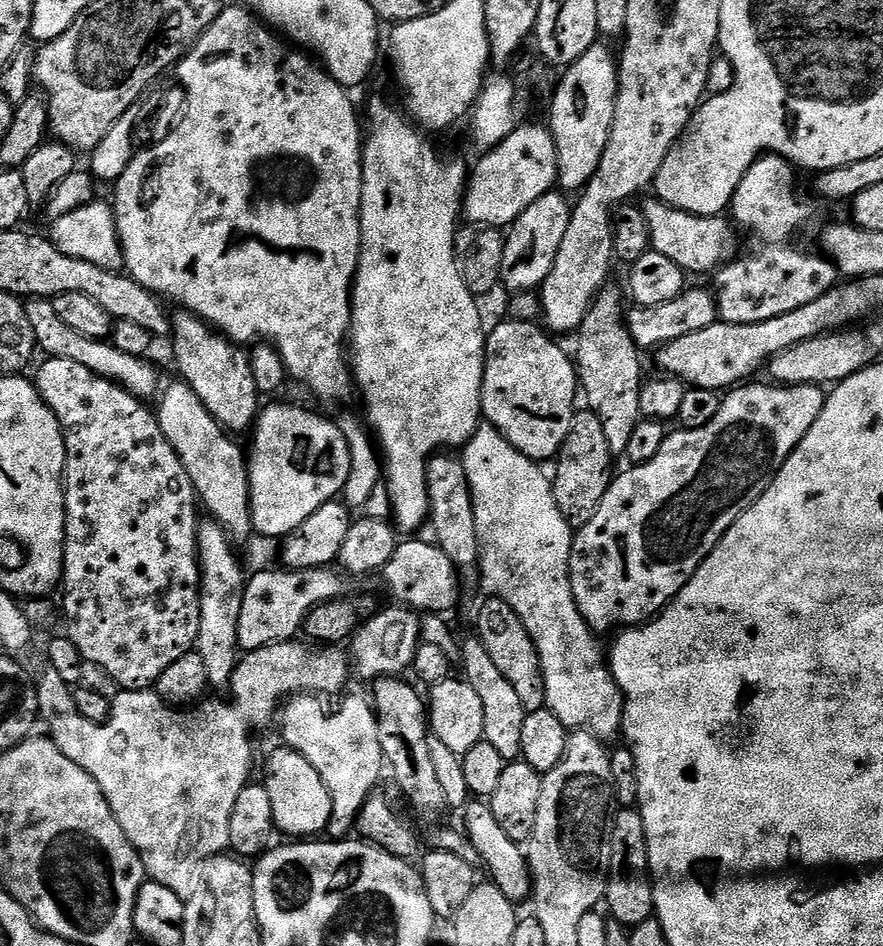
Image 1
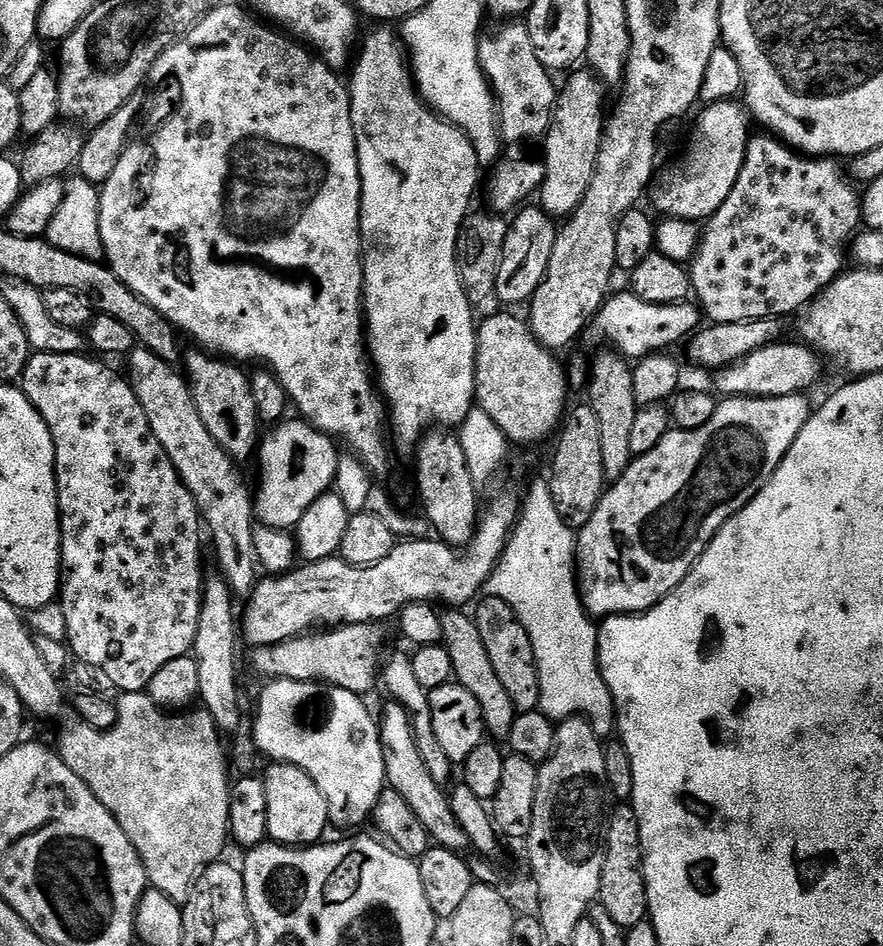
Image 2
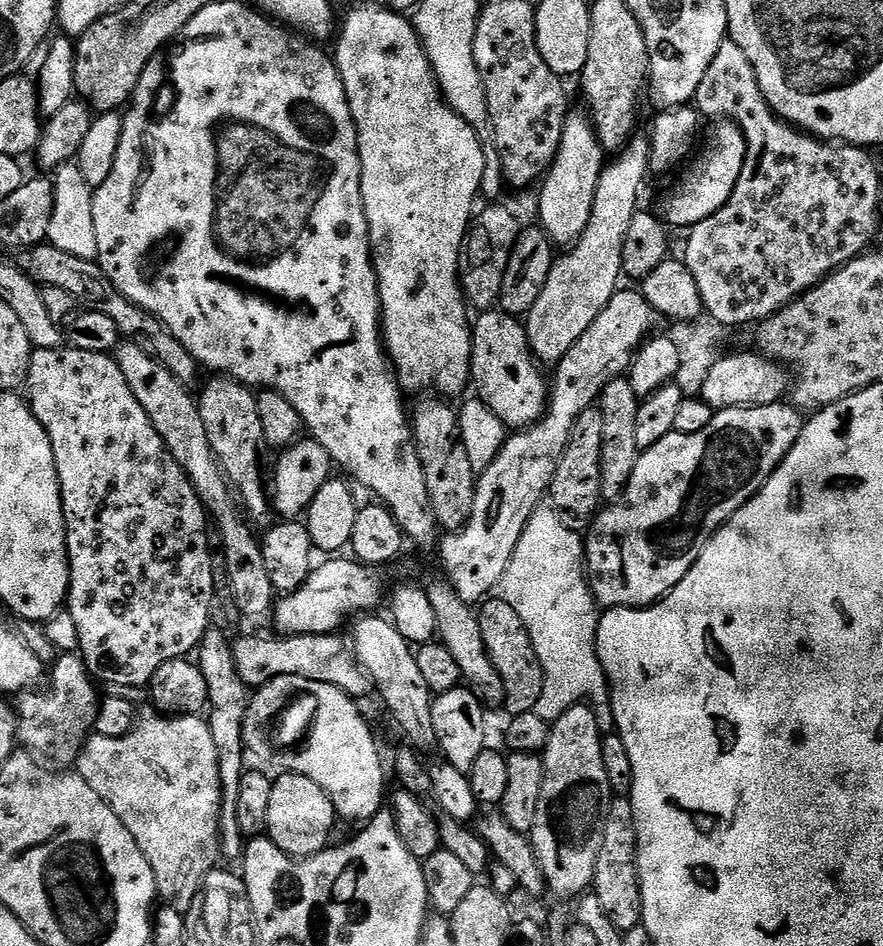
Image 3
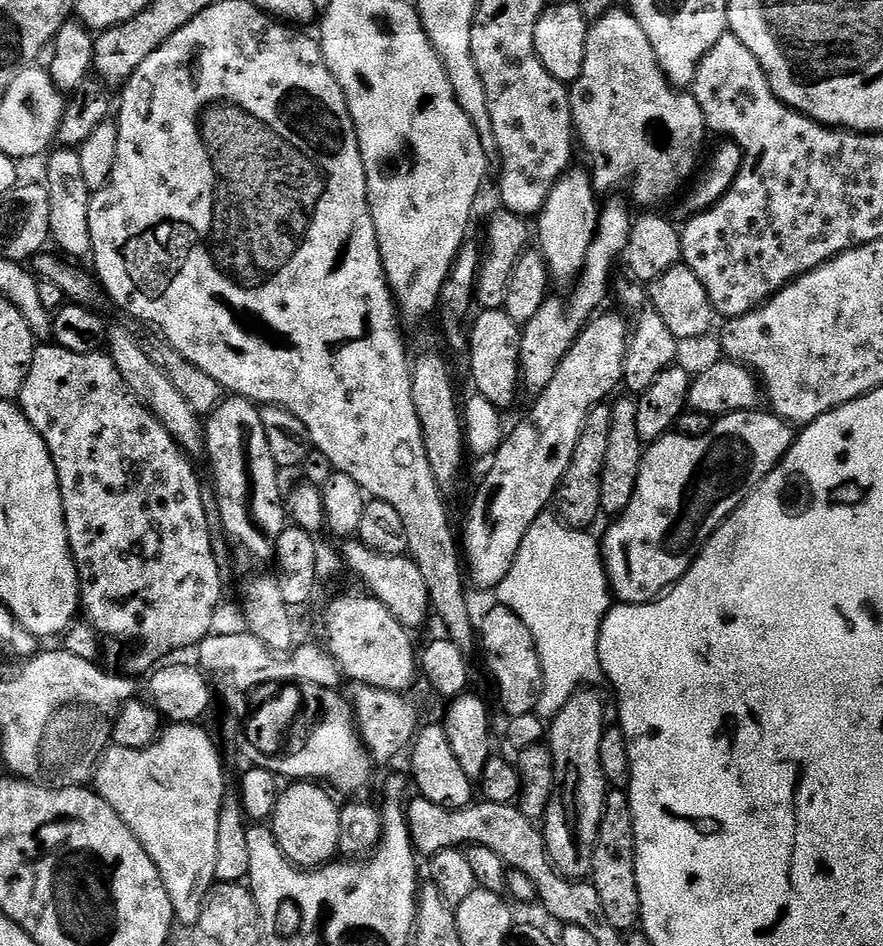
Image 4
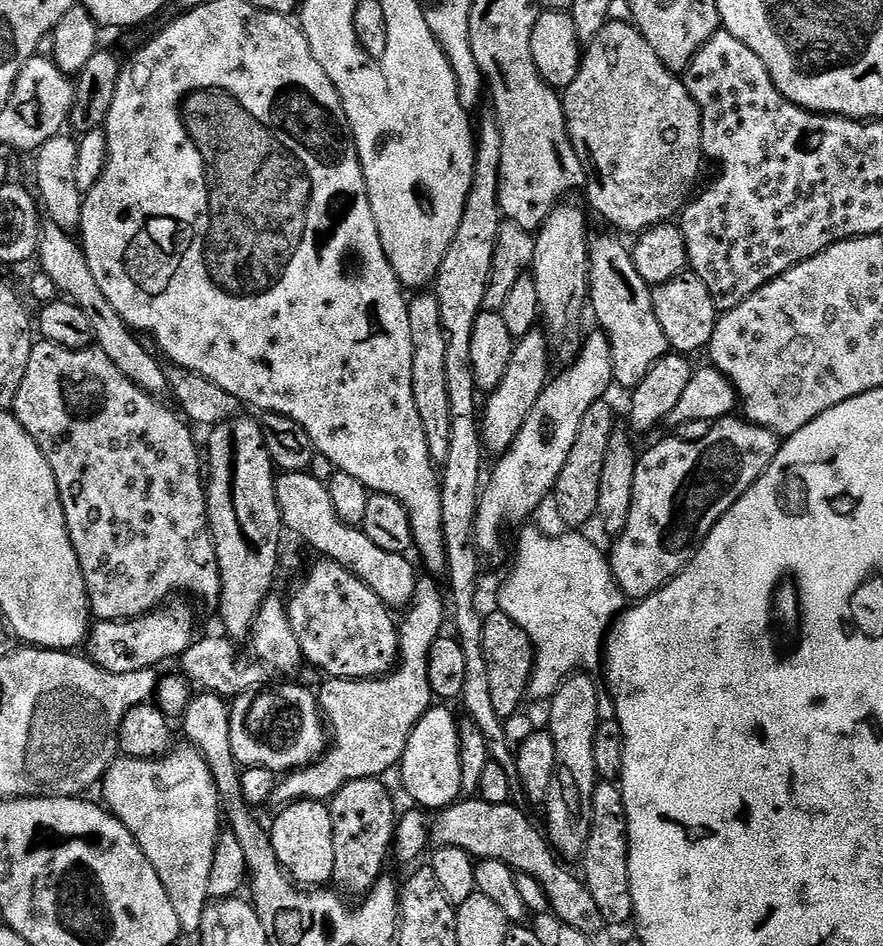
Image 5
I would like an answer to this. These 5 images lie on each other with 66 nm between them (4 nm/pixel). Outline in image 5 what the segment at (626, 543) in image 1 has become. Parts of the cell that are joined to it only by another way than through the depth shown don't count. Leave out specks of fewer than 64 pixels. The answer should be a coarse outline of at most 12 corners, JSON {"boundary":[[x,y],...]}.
{"boundary":[[743,418],[636,461],[610,563],[639,602],[669,584],[781,441]]}

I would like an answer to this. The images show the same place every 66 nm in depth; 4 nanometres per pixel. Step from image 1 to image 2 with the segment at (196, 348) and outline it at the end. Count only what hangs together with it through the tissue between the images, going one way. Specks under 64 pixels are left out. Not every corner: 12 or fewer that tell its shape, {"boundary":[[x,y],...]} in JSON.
{"boundary":[[183,357],[206,430],[237,462],[257,455],[262,421],[243,367]]}

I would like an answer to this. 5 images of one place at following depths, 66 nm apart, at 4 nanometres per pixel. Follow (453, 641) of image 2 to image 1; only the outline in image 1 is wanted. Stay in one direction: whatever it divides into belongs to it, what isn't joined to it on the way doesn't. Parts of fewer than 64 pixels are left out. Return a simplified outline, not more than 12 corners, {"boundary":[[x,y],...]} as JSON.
{"boundary":[[479,638],[460,644],[463,679],[482,702],[484,739],[520,760],[526,715]]}

